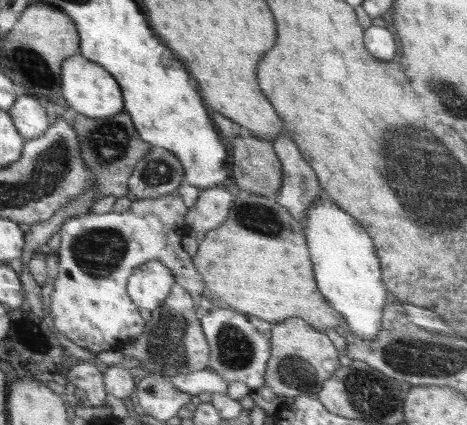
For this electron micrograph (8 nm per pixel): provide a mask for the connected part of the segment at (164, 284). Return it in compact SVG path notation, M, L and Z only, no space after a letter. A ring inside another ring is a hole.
M149 260L133 270L127 291L138 308L153 311L168 298L175 283L171 270L159 260Z

